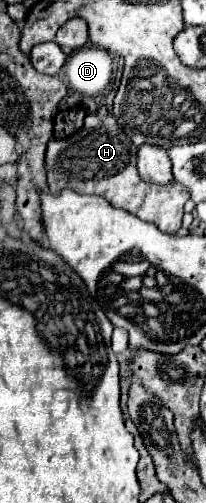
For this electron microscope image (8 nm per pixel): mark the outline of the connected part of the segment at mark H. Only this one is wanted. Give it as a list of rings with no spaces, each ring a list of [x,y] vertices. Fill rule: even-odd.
[[[99,126],[93,130],[81,130],[81,138],[53,138],[49,140],[45,154],[49,192],[57,196],[57,192],[71,188],[81,194],[97,194],[109,200],[113,206],[123,208],[139,216],[141,220],[155,224],[161,232],[177,232],[182,225],[183,206],[189,200],[187,188],[177,182],[169,186],[143,182],[135,168],[135,160],[137,148],[131,138],[121,132],[121,128]]]

